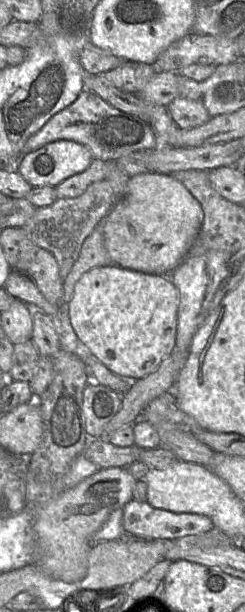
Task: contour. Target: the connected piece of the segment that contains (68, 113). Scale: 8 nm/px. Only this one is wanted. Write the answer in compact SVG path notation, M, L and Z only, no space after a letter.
M83 90L76 100L51 117L24 144L21 156L57 140L71 140L86 146L93 158L103 161L117 160L139 150L152 150L159 144L153 128L136 115L126 113L97 94Z

